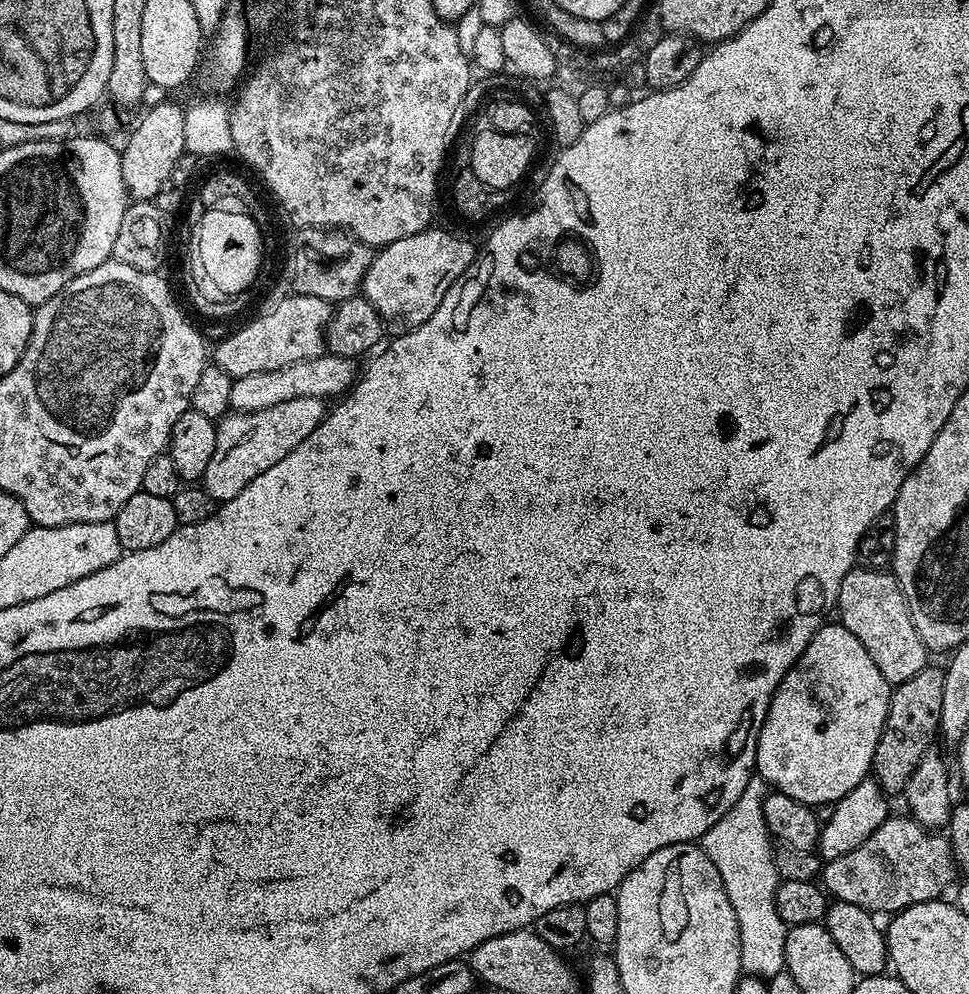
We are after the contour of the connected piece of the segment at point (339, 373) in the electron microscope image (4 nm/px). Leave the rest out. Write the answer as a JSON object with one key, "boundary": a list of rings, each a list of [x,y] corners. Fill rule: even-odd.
{"boundary":[[[325,352],[321,356],[291,363],[290,366],[284,366],[279,370],[235,377],[232,381],[230,394],[231,409],[237,412],[257,412],[269,406],[276,406],[281,402],[288,402],[293,398],[318,397],[323,400],[330,400],[332,396],[341,397],[344,393],[347,393],[357,379],[358,367],[356,368],[355,364],[357,363],[353,357],[343,357]]]}

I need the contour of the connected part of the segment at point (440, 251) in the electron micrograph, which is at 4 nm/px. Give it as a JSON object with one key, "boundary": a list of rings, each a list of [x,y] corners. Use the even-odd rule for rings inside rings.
{"boundary":[[[429,226],[418,234],[410,234],[410,238],[398,238],[398,242],[389,244],[377,251],[372,257],[372,264],[365,272],[362,295],[378,310],[385,325],[396,327],[396,330],[411,330],[422,326],[426,318],[438,310],[442,298],[450,290],[455,280],[460,279],[472,261],[478,255],[478,248],[464,241],[460,234],[444,226]]]}

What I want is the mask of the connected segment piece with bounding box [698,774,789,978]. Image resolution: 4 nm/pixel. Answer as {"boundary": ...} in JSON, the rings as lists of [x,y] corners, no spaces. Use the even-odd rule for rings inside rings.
{"boundary":[[[753,774],[746,782],[746,790],[738,794],[738,802],[706,830],[698,843],[704,849],[706,858],[714,862],[718,875],[722,878],[722,886],[726,886],[726,898],[730,898],[730,906],[734,906],[734,918],[738,918],[738,934],[740,935],[740,971],[746,976],[759,976],[770,978],[774,974],[785,971],[784,959],[786,958],[786,934],[789,925],[778,914],[776,909],[776,889],[782,881],[776,873],[776,853],[774,851],[774,837],[766,826],[766,818],[762,814],[764,800],[770,789],[763,778]]]}

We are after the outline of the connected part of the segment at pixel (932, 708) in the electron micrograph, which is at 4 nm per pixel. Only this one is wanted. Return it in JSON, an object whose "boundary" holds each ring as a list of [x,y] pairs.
{"boundary":[[[929,666],[918,670],[914,678],[906,678],[906,682],[892,688],[888,717],[874,750],[871,770],[871,775],[880,783],[884,793],[903,793],[904,787],[910,782],[910,774],[914,774],[918,762],[933,747],[932,738],[937,737],[942,714],[943,681],[944,668]]]}

